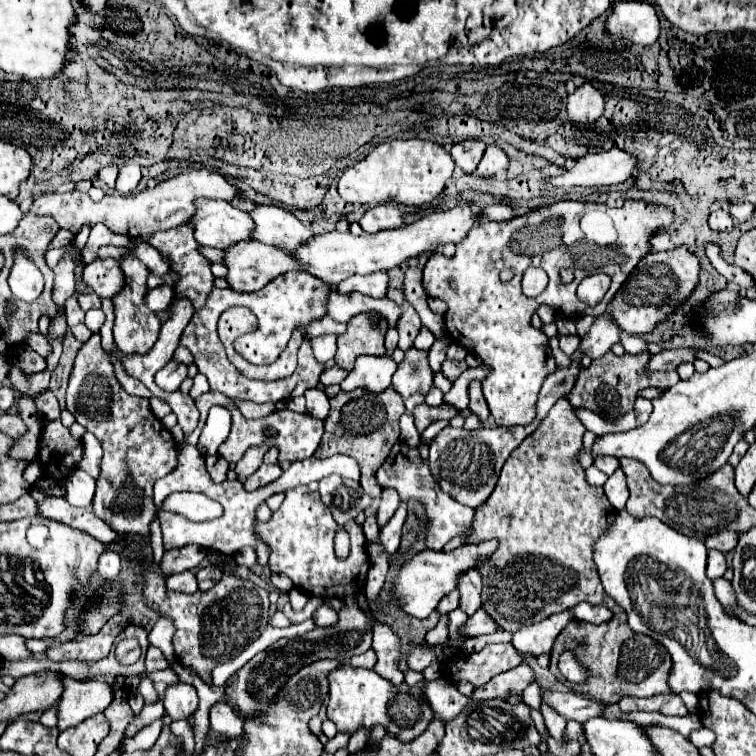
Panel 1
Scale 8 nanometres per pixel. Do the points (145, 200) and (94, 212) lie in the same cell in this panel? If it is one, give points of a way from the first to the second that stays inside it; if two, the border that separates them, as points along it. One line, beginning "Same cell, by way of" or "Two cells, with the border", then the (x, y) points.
Same cell, by way of (119, 210)

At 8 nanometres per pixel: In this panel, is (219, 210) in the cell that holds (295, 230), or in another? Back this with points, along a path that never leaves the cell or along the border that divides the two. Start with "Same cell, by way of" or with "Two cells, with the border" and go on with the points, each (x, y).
Two cells, with the border (249, 213), (250, 217), (252, 218), (252, 221), (254, 222), (254, 226), (250, 235), (251, 238)

